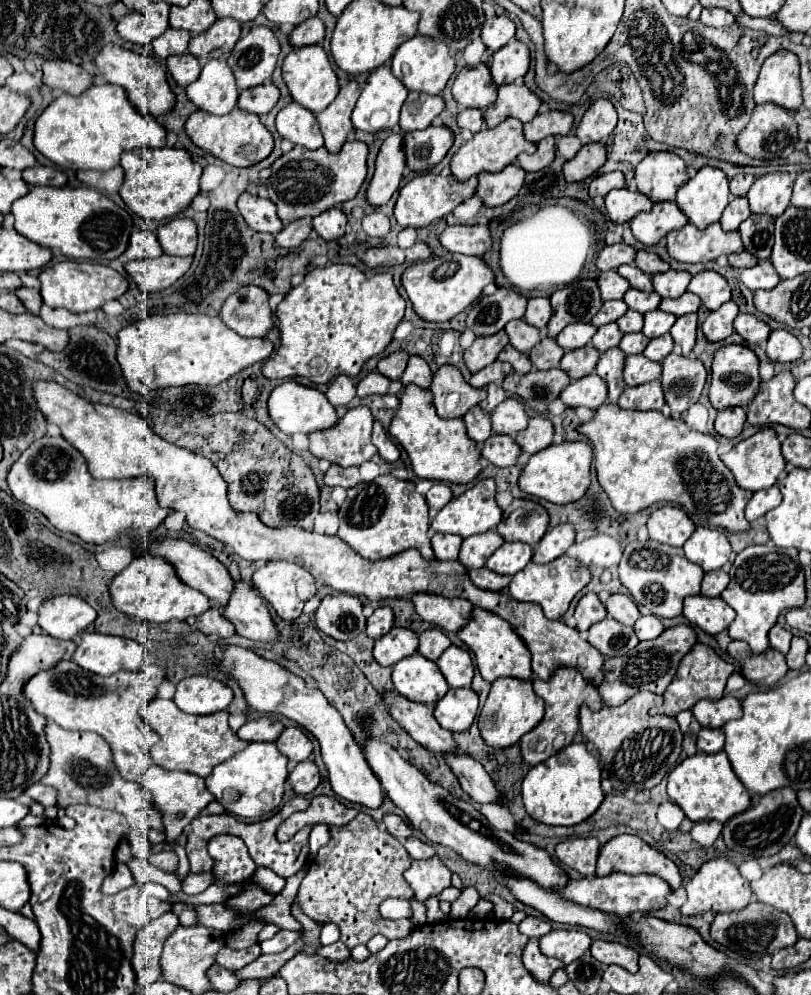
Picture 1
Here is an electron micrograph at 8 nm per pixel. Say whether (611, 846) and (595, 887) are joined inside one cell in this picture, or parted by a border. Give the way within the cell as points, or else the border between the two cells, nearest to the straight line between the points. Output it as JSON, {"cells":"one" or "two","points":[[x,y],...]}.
{"cells":"two","points":[[595,875],[604,877],[609,876],[612,872],[623,872],[633,875],[643,873],[655,874],[668,882],[675,891]]}

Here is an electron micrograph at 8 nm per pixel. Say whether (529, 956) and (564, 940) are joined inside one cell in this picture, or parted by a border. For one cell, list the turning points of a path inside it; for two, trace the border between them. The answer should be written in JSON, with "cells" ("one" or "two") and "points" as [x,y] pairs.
{"cells":"two","points":[[539,939],[540,950],[546,956],[558,958],[558,960],[561,960],[566,966]]}

